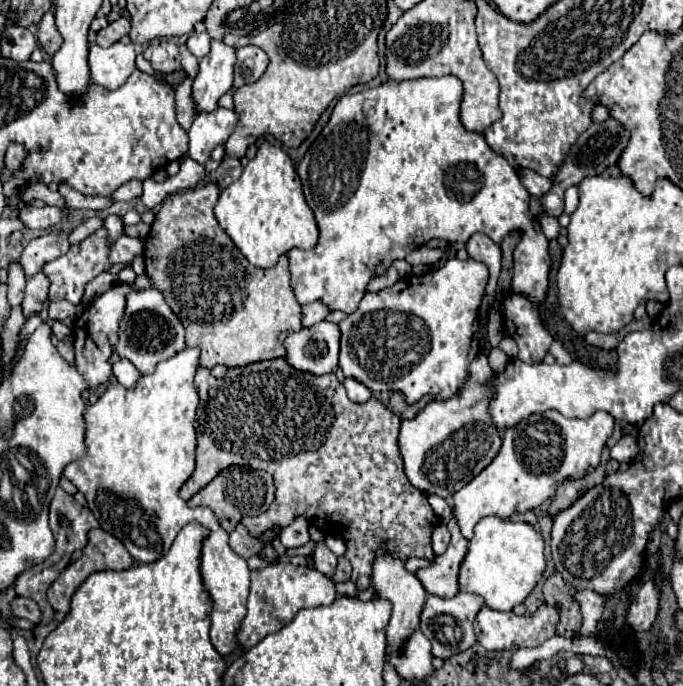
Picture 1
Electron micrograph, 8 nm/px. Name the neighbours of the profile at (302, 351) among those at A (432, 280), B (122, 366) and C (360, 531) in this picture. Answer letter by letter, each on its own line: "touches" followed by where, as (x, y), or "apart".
A: touches (339, 344)
B: apart
C: touches (306, 370)

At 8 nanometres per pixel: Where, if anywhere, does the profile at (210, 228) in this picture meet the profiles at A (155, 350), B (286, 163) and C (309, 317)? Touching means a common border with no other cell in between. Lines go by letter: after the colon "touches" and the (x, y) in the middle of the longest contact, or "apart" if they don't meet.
A: touches (172, 311)
B: touches (236, 245)
C: touches (300, 317)

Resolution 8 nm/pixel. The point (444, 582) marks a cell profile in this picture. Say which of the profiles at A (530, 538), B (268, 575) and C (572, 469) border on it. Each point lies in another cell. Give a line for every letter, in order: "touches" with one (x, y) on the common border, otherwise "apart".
A: touches (461, 565)
B: apart
C: touches (459, 530)

